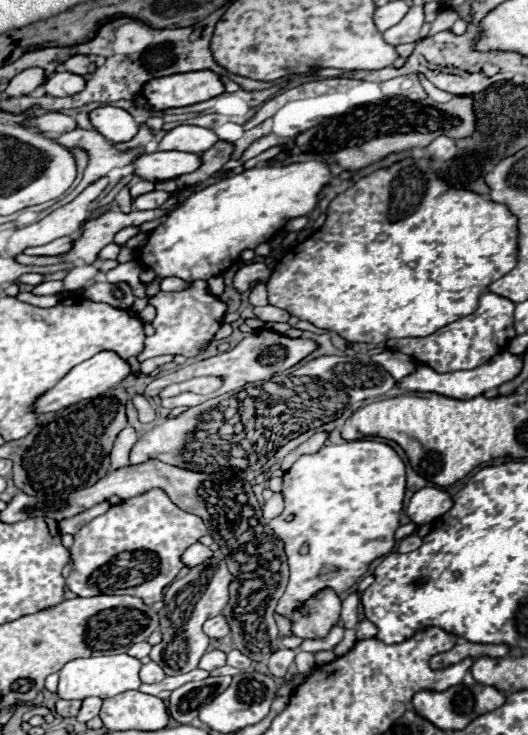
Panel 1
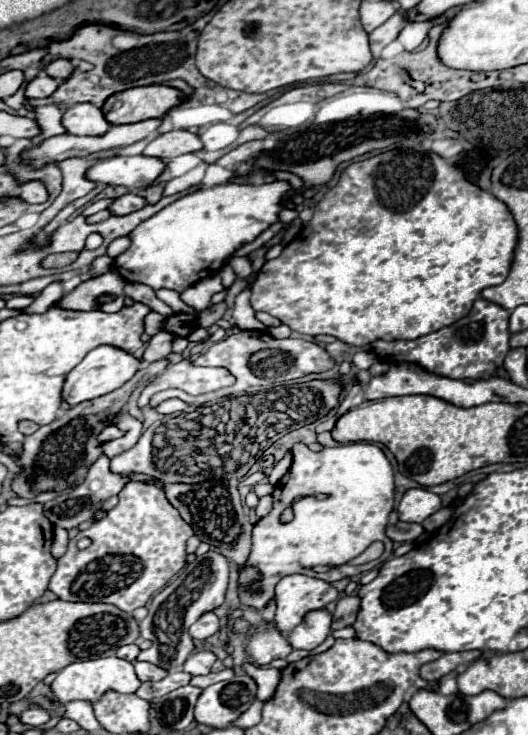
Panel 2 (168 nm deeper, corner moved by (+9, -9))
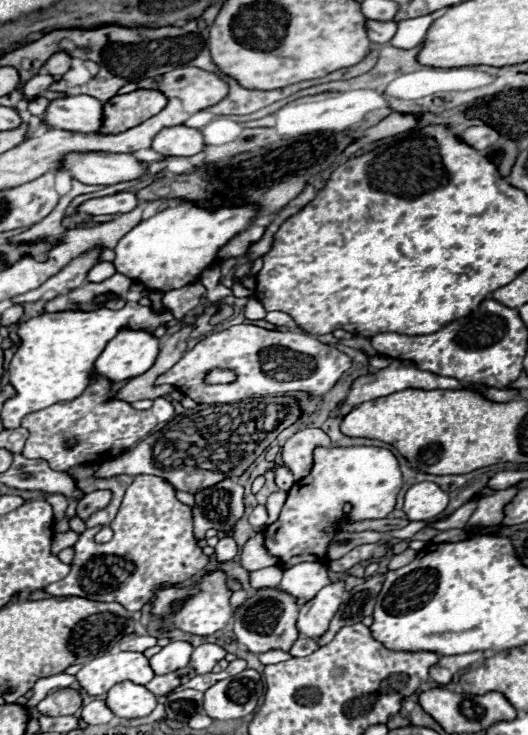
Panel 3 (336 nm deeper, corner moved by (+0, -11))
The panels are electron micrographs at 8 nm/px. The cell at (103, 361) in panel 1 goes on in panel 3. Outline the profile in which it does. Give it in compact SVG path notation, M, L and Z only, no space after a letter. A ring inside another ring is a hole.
M120 330L94 362L94 378L104 376L112 384L140 376L152 368L158 356L158 338L150 332Z

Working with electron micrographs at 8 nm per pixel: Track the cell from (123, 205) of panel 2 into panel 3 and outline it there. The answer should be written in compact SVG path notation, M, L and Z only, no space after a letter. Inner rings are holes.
M118 192L112 196L104 196L104 198L92 198L88 202L84 202L78 212L86 212L86 214L126 214L132 212L138 206L136 194L134 192Z

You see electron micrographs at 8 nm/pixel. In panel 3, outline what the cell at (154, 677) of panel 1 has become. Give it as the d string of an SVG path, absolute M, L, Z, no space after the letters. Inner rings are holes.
M170 642L166 648L162 648L156 656L150 658L150 668L158 676L180 670L190 662L192 650L194 648L188 642Z

